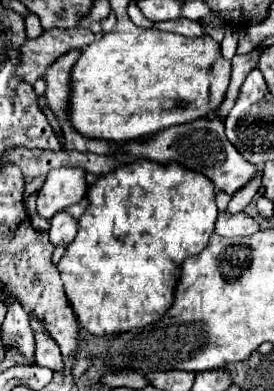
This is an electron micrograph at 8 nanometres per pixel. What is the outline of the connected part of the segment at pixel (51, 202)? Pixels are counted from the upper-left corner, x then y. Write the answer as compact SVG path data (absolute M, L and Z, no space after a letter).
M80 167L52 169L36 199L38 215L44 219L52 219L54 213L84 199L86 187L88 185L86 185L84 169L80 169Z

